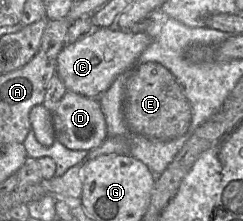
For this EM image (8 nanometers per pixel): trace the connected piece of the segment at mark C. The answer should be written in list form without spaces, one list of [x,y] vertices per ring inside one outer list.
[[[95,28],[83,39],[64,46],[57,57],[56,74],[67,90],[98,98],[120,74],[136,64],[150,42],[150,37],[144,31],[135,34],[118,28]]]

